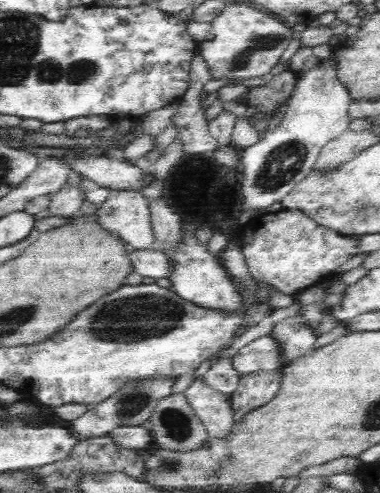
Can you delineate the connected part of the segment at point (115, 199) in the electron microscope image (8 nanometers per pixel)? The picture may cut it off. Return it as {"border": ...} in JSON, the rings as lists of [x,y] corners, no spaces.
{"border":[[[109,188],[106,199],[96,206],[97,209],[93,214],[95,222],[104,231],[124,243],[128,249],[144,250],[155,247],[149,207],[141,191],[130,188]]]}

